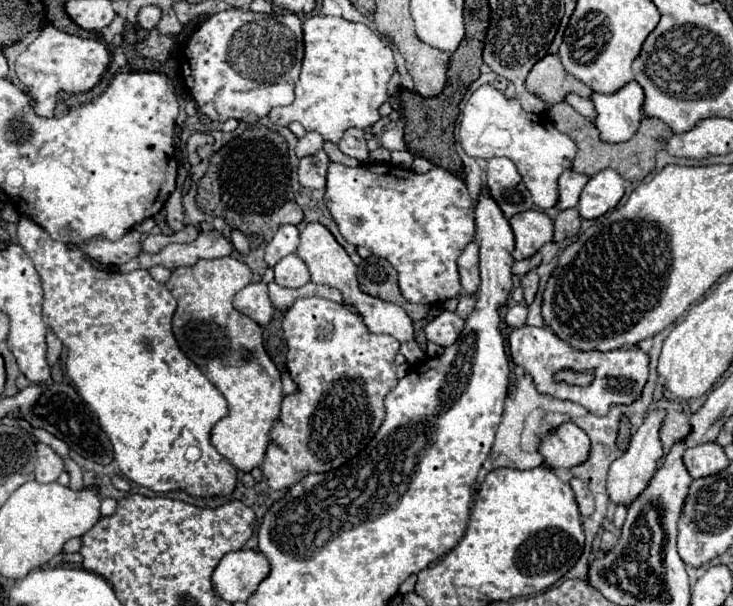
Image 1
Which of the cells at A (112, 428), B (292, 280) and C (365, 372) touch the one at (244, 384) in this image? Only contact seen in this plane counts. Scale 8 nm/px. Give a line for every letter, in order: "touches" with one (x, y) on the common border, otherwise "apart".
A: touches (205, 376)
B: apart
C: touches (269, 431)

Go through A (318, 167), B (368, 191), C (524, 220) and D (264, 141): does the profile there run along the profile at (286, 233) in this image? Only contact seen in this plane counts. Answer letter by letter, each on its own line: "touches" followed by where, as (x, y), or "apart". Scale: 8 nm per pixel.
A: apart
B: apart
C: apart
D: touches (278, 228)

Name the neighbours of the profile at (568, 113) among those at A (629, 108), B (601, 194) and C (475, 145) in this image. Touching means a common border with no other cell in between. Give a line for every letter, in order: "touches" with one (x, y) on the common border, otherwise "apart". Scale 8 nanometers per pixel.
A: touches (616, 142)
B: touches (611, 168)
C: touches (565, 134)

